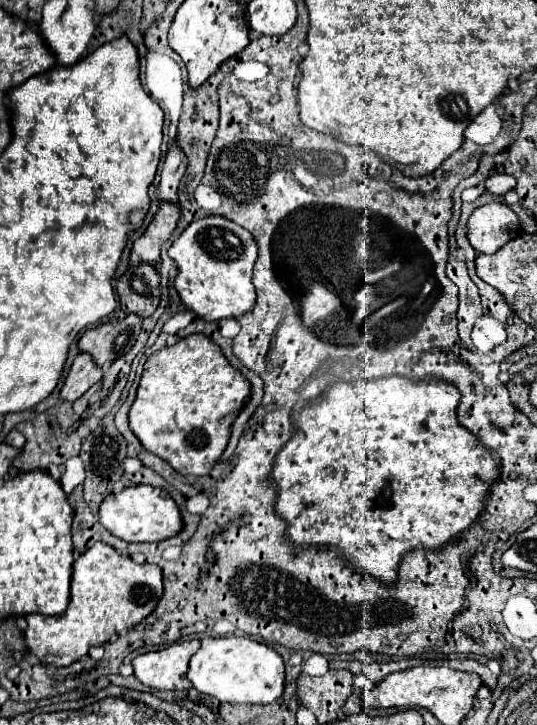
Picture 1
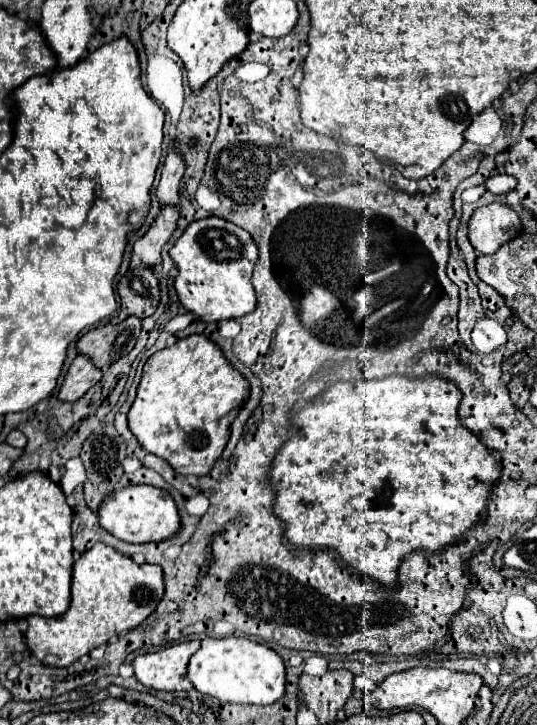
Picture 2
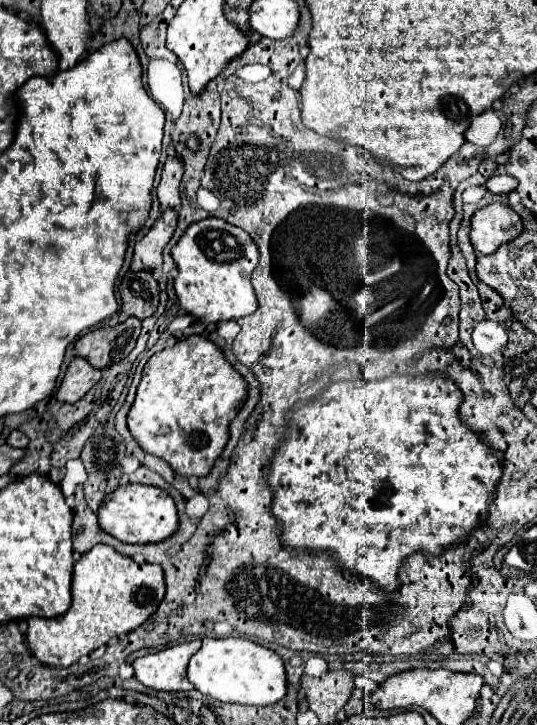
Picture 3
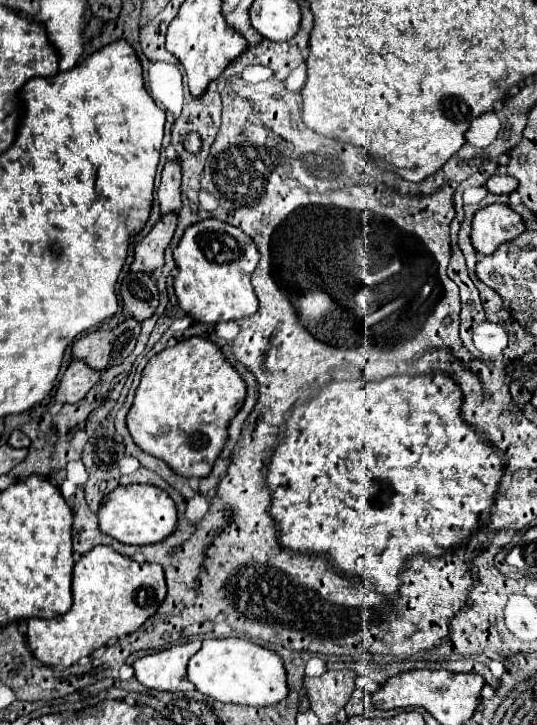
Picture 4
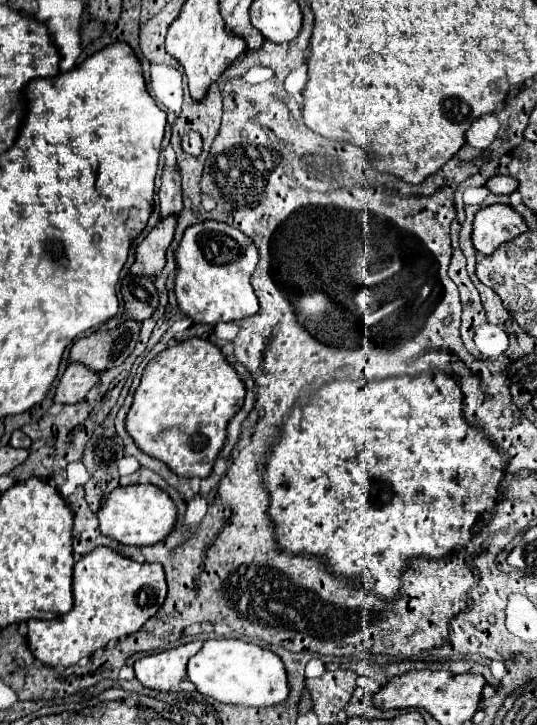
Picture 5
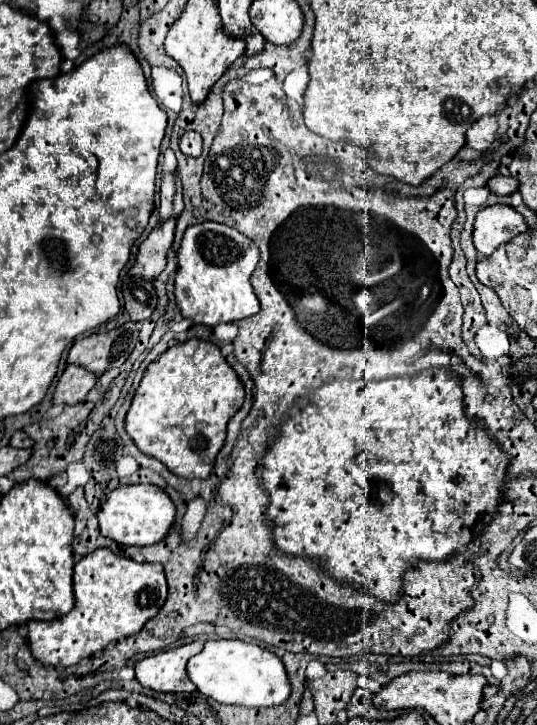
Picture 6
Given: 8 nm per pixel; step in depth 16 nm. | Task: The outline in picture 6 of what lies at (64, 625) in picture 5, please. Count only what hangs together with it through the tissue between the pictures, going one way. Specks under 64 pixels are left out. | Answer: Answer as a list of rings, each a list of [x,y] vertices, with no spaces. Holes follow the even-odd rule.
[[[98,548],[80,558],[74,566],[76,606],[62,618],[52,622],[28,622],[28,644],[32,656],[46,666],[72,666],[82,658],[90,658],[106,650],[110,642],[134,636],[154,618],[166,602],[168,584],[162,564],[138,564],[112,550]]]

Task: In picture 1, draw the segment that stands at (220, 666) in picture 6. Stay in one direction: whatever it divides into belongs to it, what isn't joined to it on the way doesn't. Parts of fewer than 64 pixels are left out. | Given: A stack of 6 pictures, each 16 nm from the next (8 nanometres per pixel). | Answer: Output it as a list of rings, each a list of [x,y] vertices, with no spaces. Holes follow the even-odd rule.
[[[206,636],[200,650],[190,658],[188,680],[198,692],[214,696],[220,702],[272,704],[284,694],[284,662],[274,648],[244,636]]]

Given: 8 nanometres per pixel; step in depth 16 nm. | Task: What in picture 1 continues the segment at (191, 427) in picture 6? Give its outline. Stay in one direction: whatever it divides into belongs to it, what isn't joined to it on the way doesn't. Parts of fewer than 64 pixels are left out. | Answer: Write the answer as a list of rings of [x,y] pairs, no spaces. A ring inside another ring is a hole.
[[[192,334],[178,340],[174,346],[152,354],[146,360],[138,386],[138,396],[128,414],[130,428],[148,452],[166,460],[182,476],[206,476],[216,460],[222,456],[230,438],[230,426],[248,400],[248,394],[250,382],[230,366],[220,346],[204,334]]]

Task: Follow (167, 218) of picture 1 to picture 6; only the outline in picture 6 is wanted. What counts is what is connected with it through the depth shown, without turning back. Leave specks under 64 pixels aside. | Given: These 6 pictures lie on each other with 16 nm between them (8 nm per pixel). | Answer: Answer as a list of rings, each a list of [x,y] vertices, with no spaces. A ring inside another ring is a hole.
[[[166,220],[156,230],[152,230],[152,234],[142,242],[138,250],[138,258],[136,264],[130,268],[130,276],[138,276],[148,282],[156,280],[156,276],[164,270],[168,250],[172,248],[174,226],[176,220]]]

